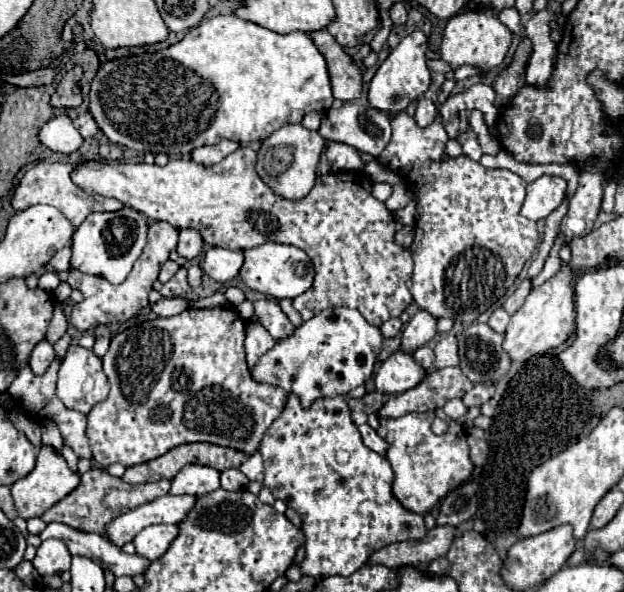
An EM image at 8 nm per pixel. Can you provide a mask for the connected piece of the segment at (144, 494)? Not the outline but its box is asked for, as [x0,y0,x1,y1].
[40,467,170,533]

